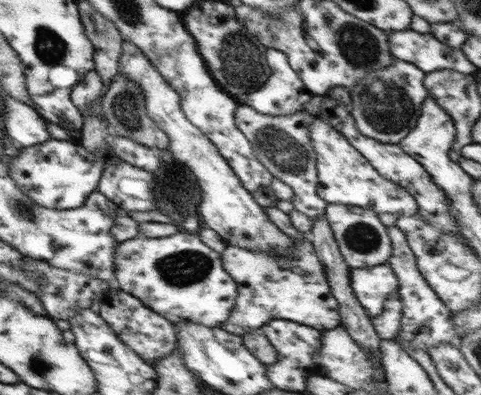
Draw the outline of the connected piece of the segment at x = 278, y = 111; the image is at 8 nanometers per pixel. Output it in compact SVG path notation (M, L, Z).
M268 48L267 64L267 81L256 92L244 96L244 104L276 118L304 111L304 104L312 98L312 94L290 66L287 56L279 50Z

